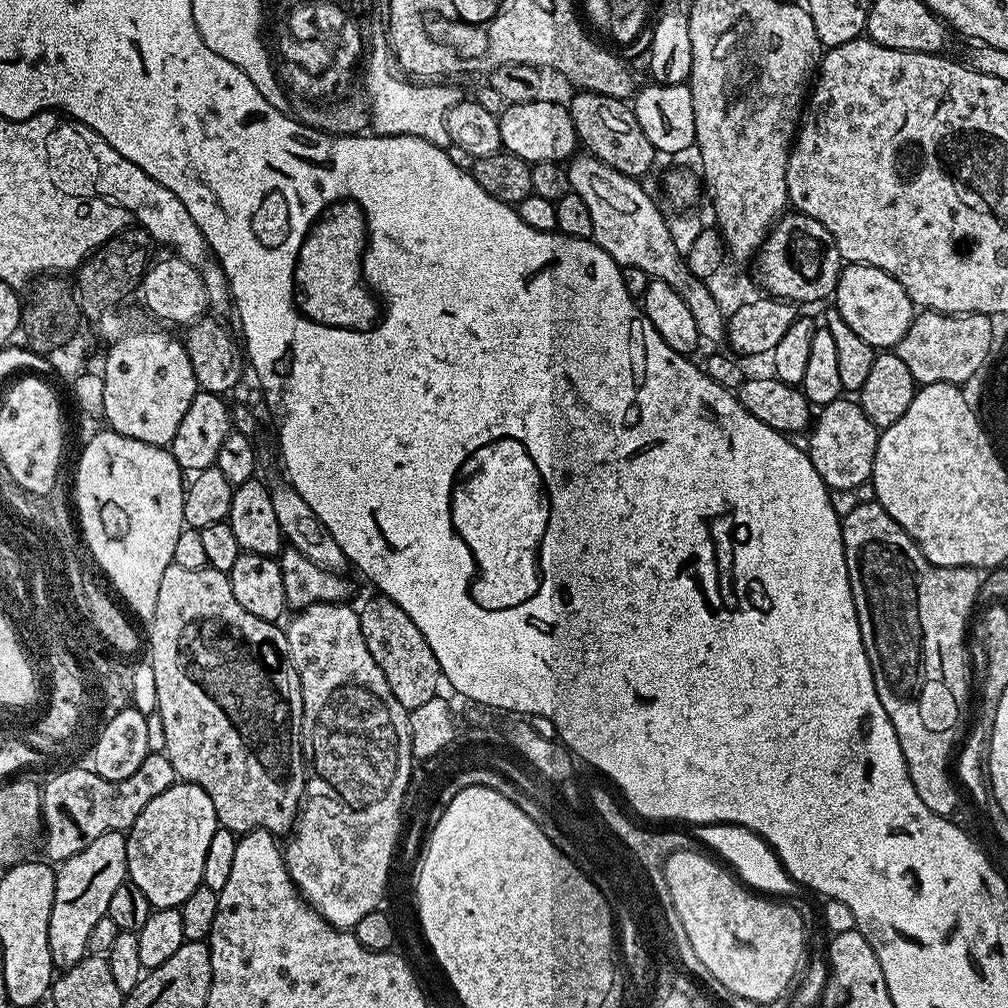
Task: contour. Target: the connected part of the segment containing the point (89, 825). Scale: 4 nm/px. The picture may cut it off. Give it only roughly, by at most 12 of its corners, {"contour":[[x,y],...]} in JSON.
{"contour":[[163,752],[130,778],[68,768],[42,788],[43,855],[124,832],[178,777]]}

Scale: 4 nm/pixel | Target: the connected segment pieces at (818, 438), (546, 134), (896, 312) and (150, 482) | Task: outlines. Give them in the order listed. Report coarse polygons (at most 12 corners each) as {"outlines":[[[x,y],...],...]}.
{"outlines":[[[855,399],[823,405],[806,451],[828,489],[871,481],[880,432]],[[539,98],[498,119],[503,151],[531,165],[577,151],[572,115]],[[841,267],[835,311],[877,350],[895,349],[914,305],[895,276]],[[111,430],[76,464],[95,567],[136,618],[186,527],[167,447]]]}

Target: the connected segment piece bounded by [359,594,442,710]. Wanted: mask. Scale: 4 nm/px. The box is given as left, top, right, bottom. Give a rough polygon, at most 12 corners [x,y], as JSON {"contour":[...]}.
{"contour":[[383,594],[359,609],[366,650],[409,710],[442,688],[438,658]]}

